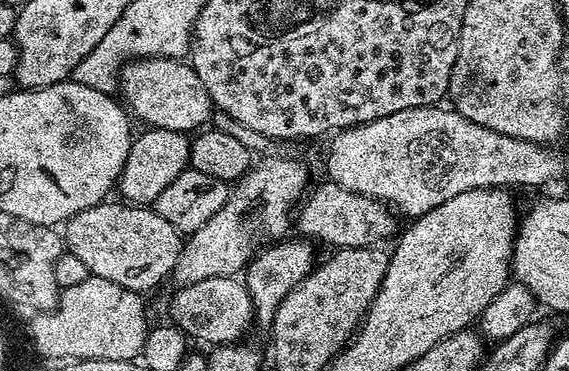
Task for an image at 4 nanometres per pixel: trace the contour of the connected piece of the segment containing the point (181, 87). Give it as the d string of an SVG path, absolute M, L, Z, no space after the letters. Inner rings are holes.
M144 57L129 61L120 70L118 93L131 116L141 117L143 124L153 129L191 134L214 117L214 106L206 87L202 87L202 79L184 59Z

